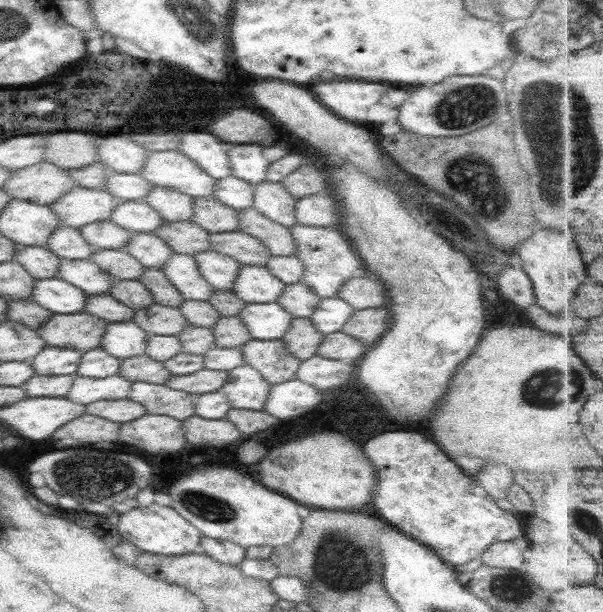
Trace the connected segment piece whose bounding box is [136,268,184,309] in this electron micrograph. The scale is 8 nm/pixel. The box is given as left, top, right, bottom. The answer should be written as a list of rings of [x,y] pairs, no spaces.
[[[142,268],[136,279],[151,293],[151,301],[155,304],[177,309],[184,300],[177,289],[169,284],[160,268]]]

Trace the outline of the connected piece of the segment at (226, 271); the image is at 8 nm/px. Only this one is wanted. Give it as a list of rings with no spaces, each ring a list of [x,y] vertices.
[[[205,250],[193,256],[199,276],[213,291],[230,291],[239,264],[229,256]]]

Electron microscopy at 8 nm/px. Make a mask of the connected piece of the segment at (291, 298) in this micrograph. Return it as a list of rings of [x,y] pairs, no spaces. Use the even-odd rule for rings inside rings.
[[[299,282],[283,286],[281,296],[277,298],[276,303],[293,319],[307,319],[319,300],[321,299]]]

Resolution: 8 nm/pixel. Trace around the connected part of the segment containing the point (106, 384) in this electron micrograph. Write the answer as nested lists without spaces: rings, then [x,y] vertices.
[[[117,374],[107,378],[81,378],[73,375],[64,397],[75,404],[83,405],[96,400],[127,399],[130,384],[131,382]]]

